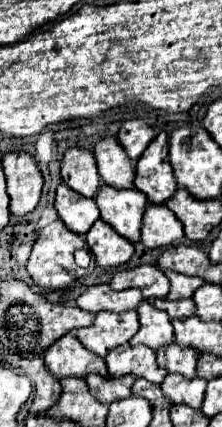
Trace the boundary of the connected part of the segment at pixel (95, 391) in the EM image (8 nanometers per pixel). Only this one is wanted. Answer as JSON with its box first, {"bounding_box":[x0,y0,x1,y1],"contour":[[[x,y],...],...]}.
{"bounding_box":[85,374,135,404],"contour":[[[89,374],[85,380],[87,380],[89,392],[93,394],[93,398],[101,400],[103,404],[111,404],[115,400],[129,398],[131,386],[135,382],[133,374],[127,374],[121,378],[103,378],[99,374]]]}

